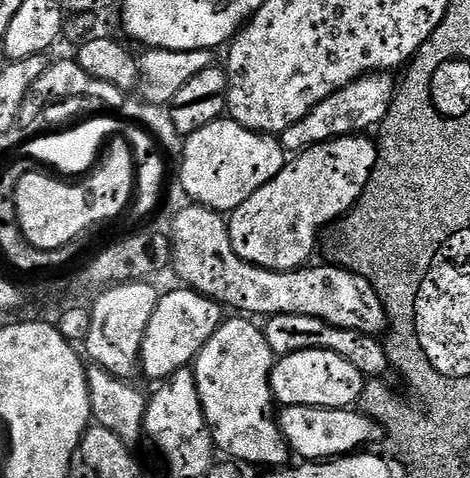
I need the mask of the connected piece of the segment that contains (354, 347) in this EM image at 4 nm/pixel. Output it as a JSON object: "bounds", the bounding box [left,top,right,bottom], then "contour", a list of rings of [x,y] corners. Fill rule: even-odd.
{"bounds":[262,314,388,378],"contour":[[[285,314],[284,316],[270,317],[262,325],[263,337],[267,344],[275,351],[276,357],[288,356],[291,352],[301,350],[329,350],[333,354],[341,354],[345,362],[353,362],[357,370],[362,372],[364,377],[379,378],[383,371],[388,371],[388,353],[379,346],[379,340],[374,336],[367,336],[364,332],[353,332],[344,328],[334,328],[308,316],[297,314]]]}

